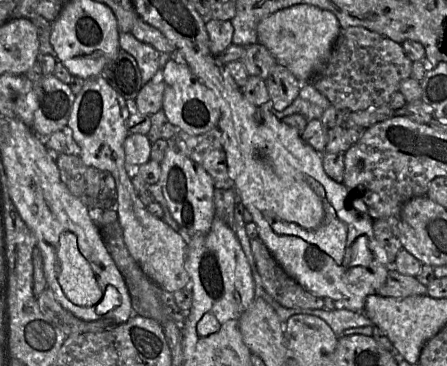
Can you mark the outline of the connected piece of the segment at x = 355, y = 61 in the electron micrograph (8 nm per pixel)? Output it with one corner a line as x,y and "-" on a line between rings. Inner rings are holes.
360,26
342,29
326,64
309,81
335,108
356,112
388,105
400,83
412,74
413,62
402,45

